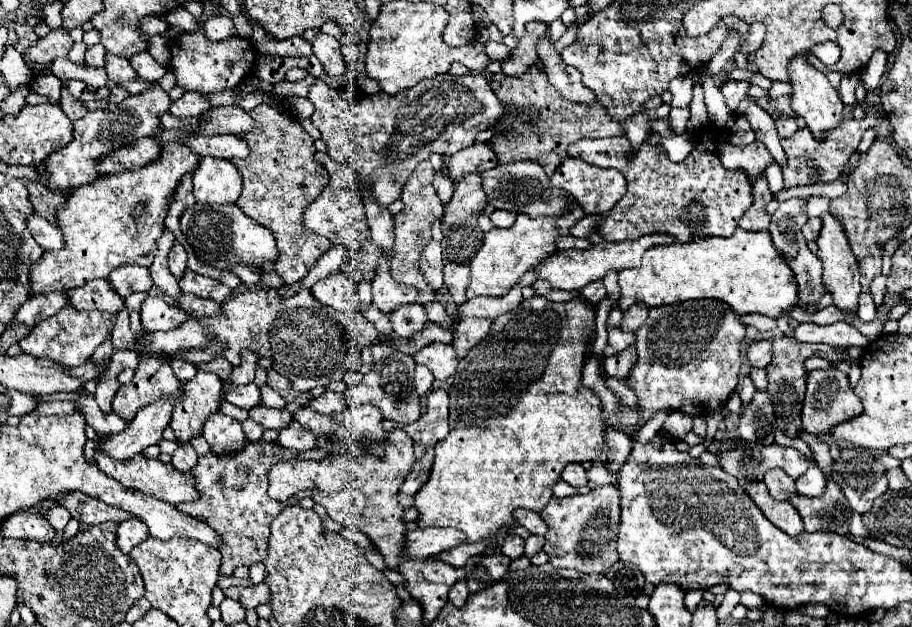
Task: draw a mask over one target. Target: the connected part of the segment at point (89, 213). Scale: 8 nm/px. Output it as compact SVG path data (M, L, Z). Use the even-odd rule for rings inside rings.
M177 129L161 133L161 157L139 171L123 171L99 177L95 183L81 185L69 193L65 203L57 207L55 221L63 233L65 247L59 251L45 251L43 257L31 265L29 285L31 295L45 295L51 291L67 291L81 287L91 279L107 279L109 273L123 265L149 267L157 255L155 241L163 233L163 219L169 209L169 195L179 187L181 177L197 169L199 157L193 155L179 139L189 137ZM145 201L145 213L133 219L131 213L137 203Z

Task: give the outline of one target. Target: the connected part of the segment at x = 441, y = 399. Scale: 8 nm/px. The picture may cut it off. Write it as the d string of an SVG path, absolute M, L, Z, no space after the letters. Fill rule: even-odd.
M433 389L429 393L427 411L419 417L417 423L403 425L394 421L387 421L383 429L391 431L393 428L405 429L415 443L421 447L433 447L437 441L447 437L449 433L449 394L445 389Z

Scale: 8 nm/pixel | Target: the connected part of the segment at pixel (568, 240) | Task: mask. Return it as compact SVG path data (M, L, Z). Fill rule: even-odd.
M563 235L563 237L557 237L557 251L555 253L561 253L561 251L569 251L569 249L589 249L591 243L587 239L577 239L577 237L571 237L571 235Z

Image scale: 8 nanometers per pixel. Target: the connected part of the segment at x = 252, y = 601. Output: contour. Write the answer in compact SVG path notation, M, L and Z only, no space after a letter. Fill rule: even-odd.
M265 583L249 585L249 587L243 587L243 585L229 587L223 593L225 593L225 597L231 597L231 599L239 601L245 609L255 609L257 605L271 601L271 593L269 593L269 589L267 589Z

